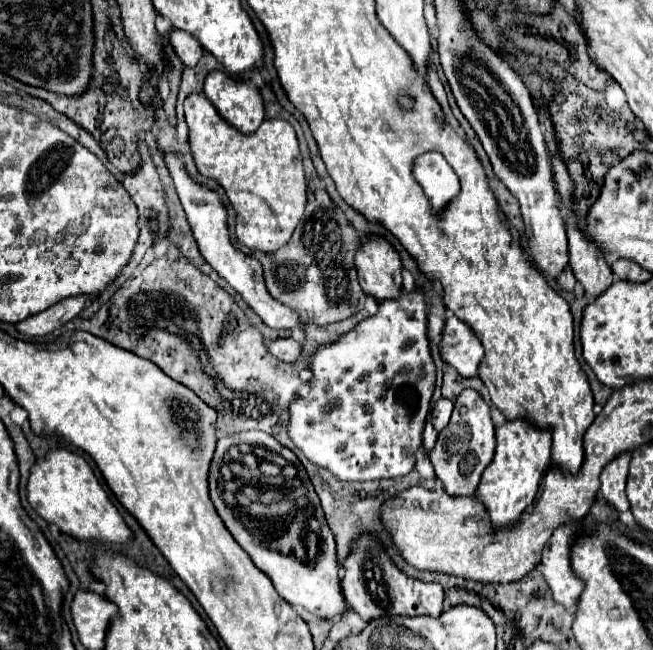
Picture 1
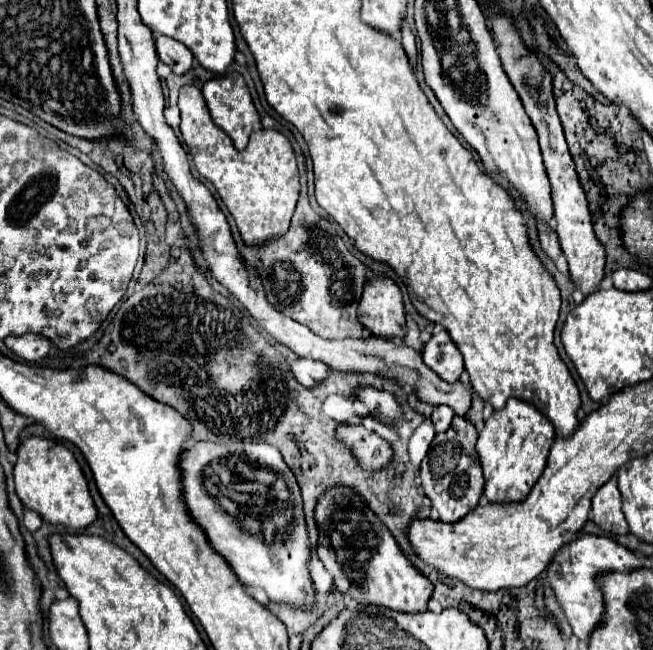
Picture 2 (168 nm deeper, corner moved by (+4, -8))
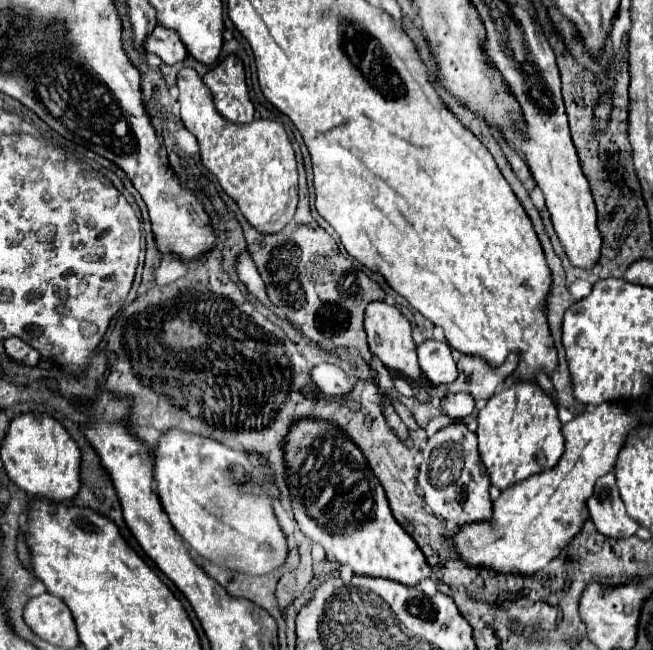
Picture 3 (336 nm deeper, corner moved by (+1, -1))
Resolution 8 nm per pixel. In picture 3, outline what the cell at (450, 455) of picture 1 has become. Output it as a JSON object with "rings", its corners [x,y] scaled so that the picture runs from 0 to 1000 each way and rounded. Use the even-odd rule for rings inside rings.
{"rings":[[[692,651],[674,663],[668,663],[646,691],[646,715],[640,728],[640,746],[649,755],[649,771],[655,783],[677,795],[680,802],[692,802],[701,811],[714,805],[735,805],[753,795],[753,771],[747,765],[750,734],[738,731],[738,709],[732,697],[729,666],[720,666],[714,654]]]}

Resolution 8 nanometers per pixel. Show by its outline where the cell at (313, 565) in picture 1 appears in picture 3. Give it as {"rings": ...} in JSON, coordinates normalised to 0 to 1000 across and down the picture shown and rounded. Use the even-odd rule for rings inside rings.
{"rings":[[[266,657],[263,663],[248,666],[236,685],[233,700],[245,777],[294,851],[386,885],[407,885],[435,866],[441,838],[417,786],[417,758],[426,765],[426,752],[417,746],[410,715],[404,709],[389,718],[380,706],[380,697],[358,694],[319,672],[291,672],[291,666],[270,663]]]}

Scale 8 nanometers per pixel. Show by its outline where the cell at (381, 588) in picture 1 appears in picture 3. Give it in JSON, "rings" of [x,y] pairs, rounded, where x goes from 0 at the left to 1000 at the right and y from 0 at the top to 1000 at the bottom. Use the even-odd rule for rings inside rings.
{"rings":[[[490,645],[450,651],[435,685],[435,715],[459,817],[499,848],[508,848],[518,866],[536,869],[545,885],[591,888],[628,903],[658,888],[658,869],[634,829],[603,798],[591,758],[564,718],[557,697],[521,657],[490,651]]]}

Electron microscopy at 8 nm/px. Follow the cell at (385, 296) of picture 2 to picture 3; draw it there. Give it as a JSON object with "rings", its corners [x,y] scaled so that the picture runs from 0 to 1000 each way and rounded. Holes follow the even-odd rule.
{"rings":[[[567,466],[560,475],[560,491],[557,503],[564,512],[564,534],[573,549],[582,552],[582,558],[603,574],[606,580],[619,580],[628,589],[640,589],[646,583],[646,571],[640,565],[637,552],[637,531],[631,525],[631,506],[625,491],[600,469],[594,466]]]}

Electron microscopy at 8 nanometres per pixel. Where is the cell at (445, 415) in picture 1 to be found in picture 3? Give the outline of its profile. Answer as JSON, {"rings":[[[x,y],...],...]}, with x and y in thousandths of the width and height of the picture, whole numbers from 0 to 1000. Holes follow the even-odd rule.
{"rings":[[[692,605],[677,614],[677,626],[683,629],[689,645],[704,645],[704,642],[717,642],[726,632],[729,617],[717,605]]]}

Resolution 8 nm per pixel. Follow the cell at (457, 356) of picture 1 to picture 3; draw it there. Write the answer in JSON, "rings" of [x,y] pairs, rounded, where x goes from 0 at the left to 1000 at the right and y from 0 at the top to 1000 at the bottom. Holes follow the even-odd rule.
{"rings":[[[649,525],[640,534],[640,558],[658,592],[689,592],[701,580],[698,555],[683,525]]]}

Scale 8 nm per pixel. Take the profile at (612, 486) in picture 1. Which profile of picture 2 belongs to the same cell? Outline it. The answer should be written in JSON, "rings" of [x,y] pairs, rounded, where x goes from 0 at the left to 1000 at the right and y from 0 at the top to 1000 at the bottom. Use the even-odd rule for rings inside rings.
{"rings":[[[936,732],[908,763],[908,803],[936,822],[960,822],[960,800],[951,785],[945,732]]]}

